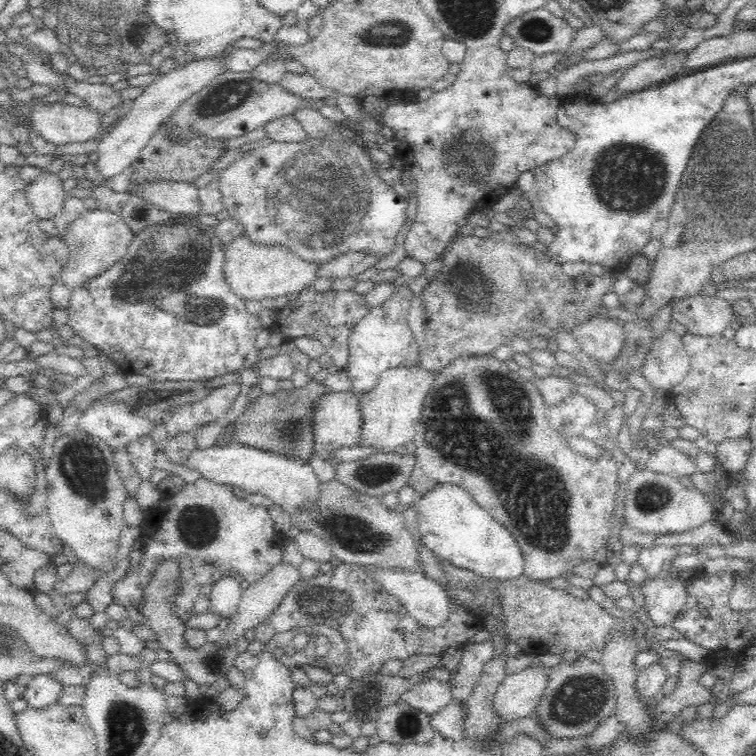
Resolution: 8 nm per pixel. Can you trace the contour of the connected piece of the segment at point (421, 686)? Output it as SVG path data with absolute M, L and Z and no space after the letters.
M423 678L400 694L400 701L434 718L438 710L452 702L451 686L440 680Z

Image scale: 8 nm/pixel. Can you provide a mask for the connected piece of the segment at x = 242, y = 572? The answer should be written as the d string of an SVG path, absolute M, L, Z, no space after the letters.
M201 477L196 482L184 484L174 494L166 494L157 505L145 512L140 525L142 556L134 568L114 582L112 601L124 609L135 608L140 612L145 606L145 593L153 582L155 571L166 564L179 564L180 590L168 598L168 605L180 621L186 622L195 615L194 602L202 592L200 588L206 584L212 584L208 594L210 612L222 618L234 614L241 598L240 580L234 580L234 576L224 576L214 582L210 576L222 576L220 570L226 568L232 574L246 578L248 586L252 586L282 560L284 548L280 548L280 542L274 540L277 532L274 531L269 508L255 506L238 498L233 489L234 486Z

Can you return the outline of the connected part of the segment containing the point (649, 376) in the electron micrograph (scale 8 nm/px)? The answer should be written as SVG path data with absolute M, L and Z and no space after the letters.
M669 327L653 342L641 368L642 375L654 390L666 393L690 373L691 365L683 336Z

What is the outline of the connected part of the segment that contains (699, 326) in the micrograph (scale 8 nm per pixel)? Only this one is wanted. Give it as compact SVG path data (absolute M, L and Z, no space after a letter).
M712 289L709 295L674 299L672 320L685 326L686 332L709 337L721 334L736 320L739 308L716 296Z

